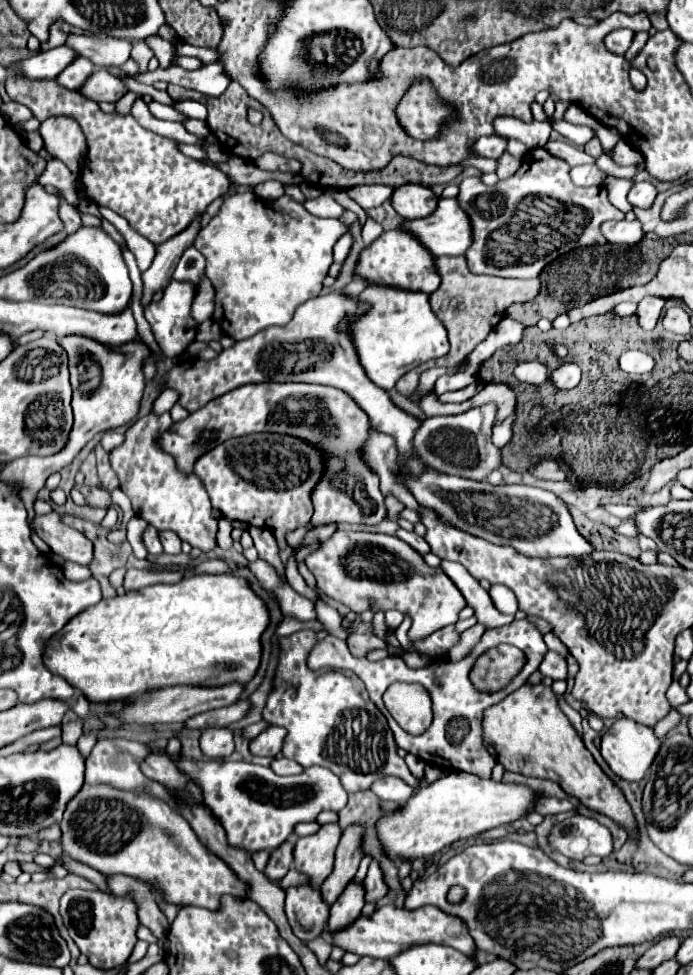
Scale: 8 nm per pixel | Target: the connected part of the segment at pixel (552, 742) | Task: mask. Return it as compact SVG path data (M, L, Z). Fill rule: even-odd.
M526 682L508 694L502 702L490 706L484 714L484 740L490 748L490 754L506 770L554 780L570 796L576 796L584 806L616 820L628 834L638 830L626 798L596 764L582 738L560 710L558 696L552 692L552 688L544 684L532 686Z

